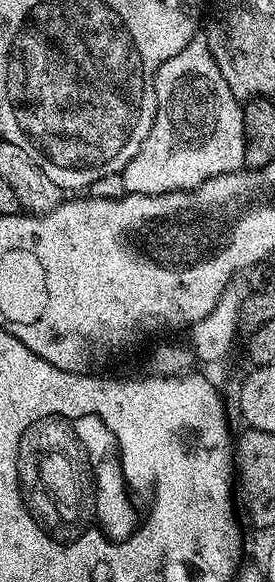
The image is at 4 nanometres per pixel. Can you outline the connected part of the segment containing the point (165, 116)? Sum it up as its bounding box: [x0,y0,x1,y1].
[121,35,245,196]

